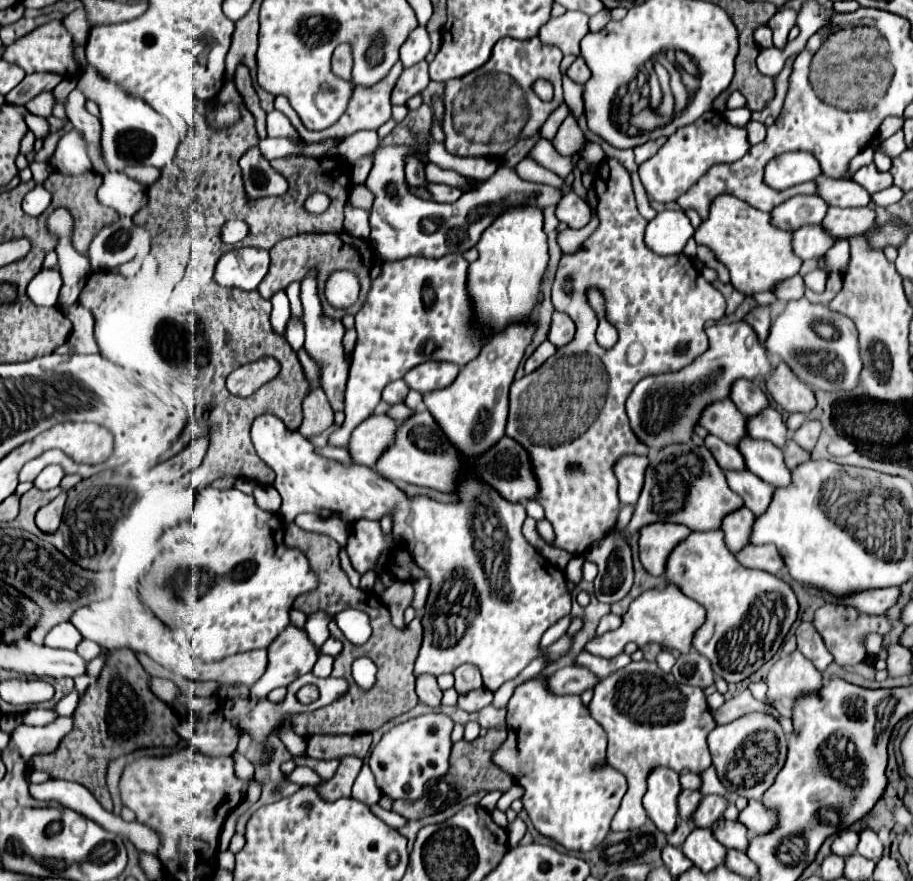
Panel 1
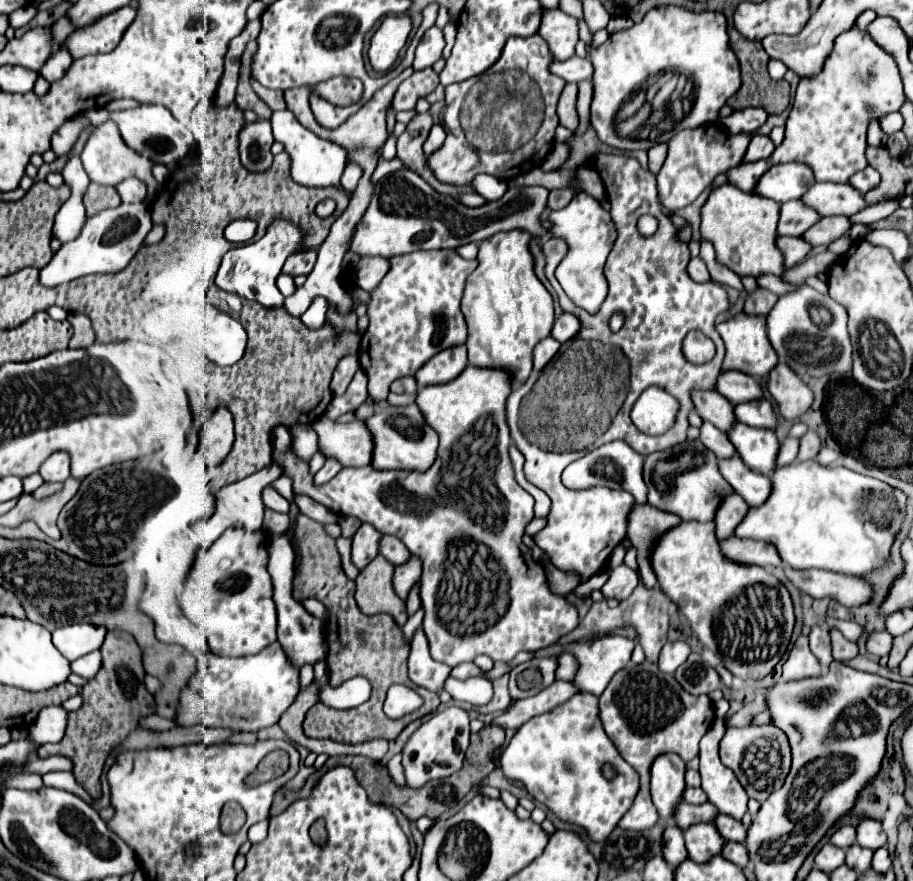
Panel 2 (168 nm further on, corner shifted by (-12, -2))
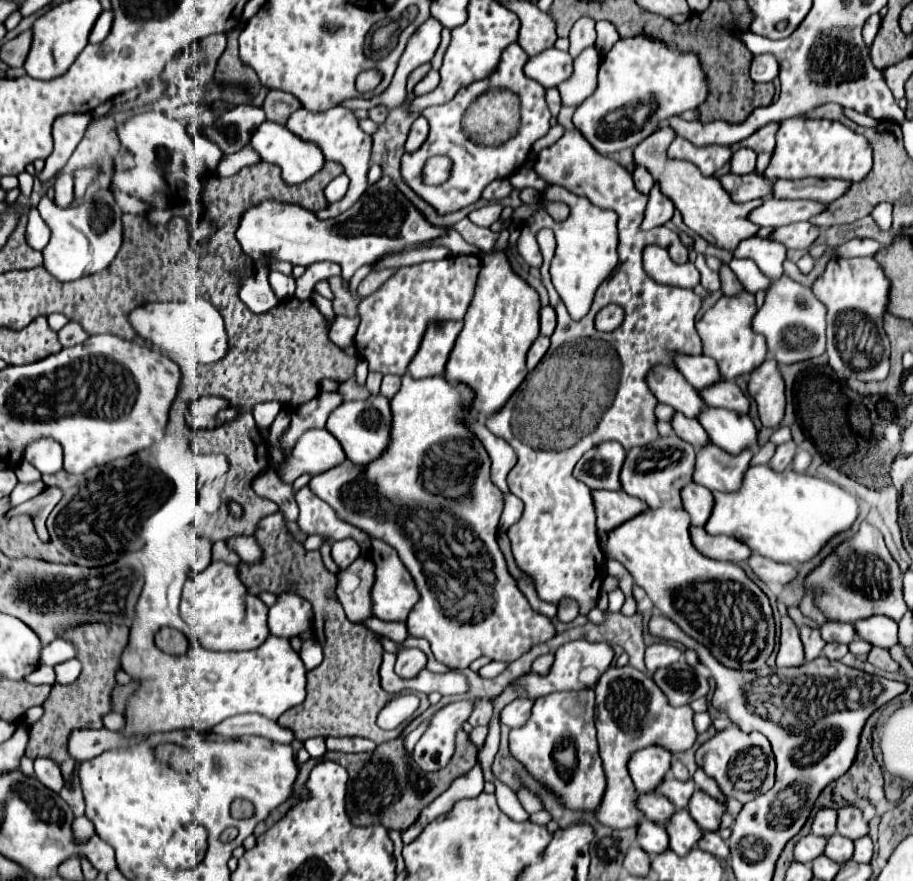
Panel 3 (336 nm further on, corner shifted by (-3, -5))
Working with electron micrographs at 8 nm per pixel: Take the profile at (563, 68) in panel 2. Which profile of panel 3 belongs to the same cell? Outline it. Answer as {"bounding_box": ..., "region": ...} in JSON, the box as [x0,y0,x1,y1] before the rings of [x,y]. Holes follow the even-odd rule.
{"bounding_box":[523,47,573,89],"region":[[[551,47],[541,51],[535,57],[529,57],[523,71],[529,79],[537,81],[545,89],[557,87],[559,83],[569,79],[569,75],[573,73],[573,59],[569,53]]]}

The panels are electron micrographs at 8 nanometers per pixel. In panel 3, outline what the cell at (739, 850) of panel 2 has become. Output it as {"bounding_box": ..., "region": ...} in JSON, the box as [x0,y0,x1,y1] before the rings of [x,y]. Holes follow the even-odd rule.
{"bounding_box":[697,831,729,859],"region":[[[705,831],[703,837],[697,841],[697,847],[703,849],[703,851],[707,851],[707,853],[713,853],[713,855],[719,857],[719,859],[725,859],[725,857],[729,855],[729,847],[727,847],[727,843],[719,837],[717,831]]]}

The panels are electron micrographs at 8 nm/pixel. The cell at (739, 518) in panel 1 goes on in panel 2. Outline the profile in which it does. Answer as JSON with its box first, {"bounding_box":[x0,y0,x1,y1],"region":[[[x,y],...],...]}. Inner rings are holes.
{"bounding_box":[716,494,750,540],"region":[[[732,494],[724,500],[720,512],[716,512],[716,536],[718,536],[718,540],[726,540],[726,538],[734,536],[734,530],[746,518],[748,508],[750,506],[738,494]]]}

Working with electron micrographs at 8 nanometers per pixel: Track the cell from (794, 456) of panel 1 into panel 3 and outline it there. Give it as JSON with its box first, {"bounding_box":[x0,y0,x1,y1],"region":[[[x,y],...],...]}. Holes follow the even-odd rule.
{"bounding_box":[751,443,775,465],"region":[[[765,443],[765,445],[761,445],[761,447],[757,449],[757,453],[753,455],[753,459],[751,459],[751,465],[769,463],[769,459],[773,457],[773,453],[775,453],[775,445],[773,445],[773,443]]]}

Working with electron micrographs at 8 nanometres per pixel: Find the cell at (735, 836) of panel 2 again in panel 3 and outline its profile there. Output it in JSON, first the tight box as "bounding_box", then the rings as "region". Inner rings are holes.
{"bounding_box":[687,789,742,831],"region":[[[695,789],[687,809],[703,831],[717,831],[722,815],[726,812],[732,815],[737,814],[741,807],[742,804],[733,798],[729,798],[726,803],[721,803],[711,795],[707,795],[705,791]]]}

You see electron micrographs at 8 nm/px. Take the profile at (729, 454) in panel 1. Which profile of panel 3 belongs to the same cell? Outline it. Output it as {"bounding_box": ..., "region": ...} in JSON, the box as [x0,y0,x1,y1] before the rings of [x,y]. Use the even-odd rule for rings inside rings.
{"bounding_box":[671,413,707,447],"region":[[[677,413],[671,417],[671,429],[677,437],[681,437],[683,441],[691,443],[693,447],[703,447],[703,443],[707,443],[707,433],[703,431],[701,423],[697,419],[685,417],[683,413]]]}

